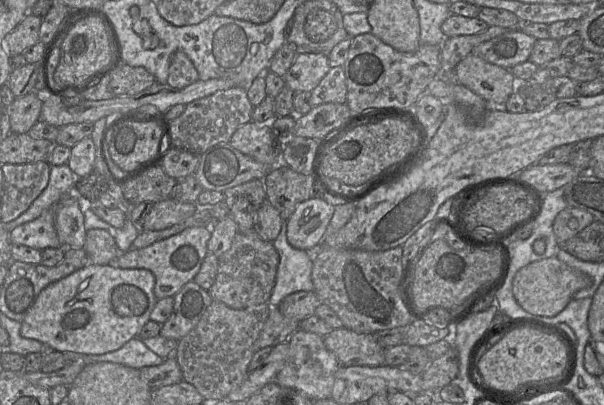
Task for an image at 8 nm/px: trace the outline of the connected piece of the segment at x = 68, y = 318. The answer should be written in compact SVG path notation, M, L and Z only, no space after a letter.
M89 263L72 274L44 288L21 321L21 336L42 342L54 351L98 355L121 348L136 337L150 320L157 298L154 294L155 277L146 269L124 269L111 265Z

